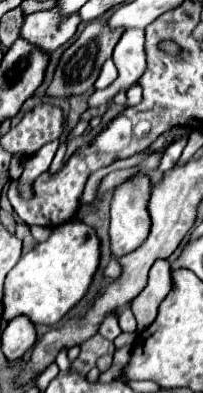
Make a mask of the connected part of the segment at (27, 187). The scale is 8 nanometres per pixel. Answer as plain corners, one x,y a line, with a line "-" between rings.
59,140
47,142
37,154
33,154
33,156
27,160
25,170
23,170
21,178
19,178
19,188
21,188
21,192
23,192
25,196
31,196
33,178
39,176
39,174
43,174
43,172
49,168
49,164
51,164
57,148
59,148

